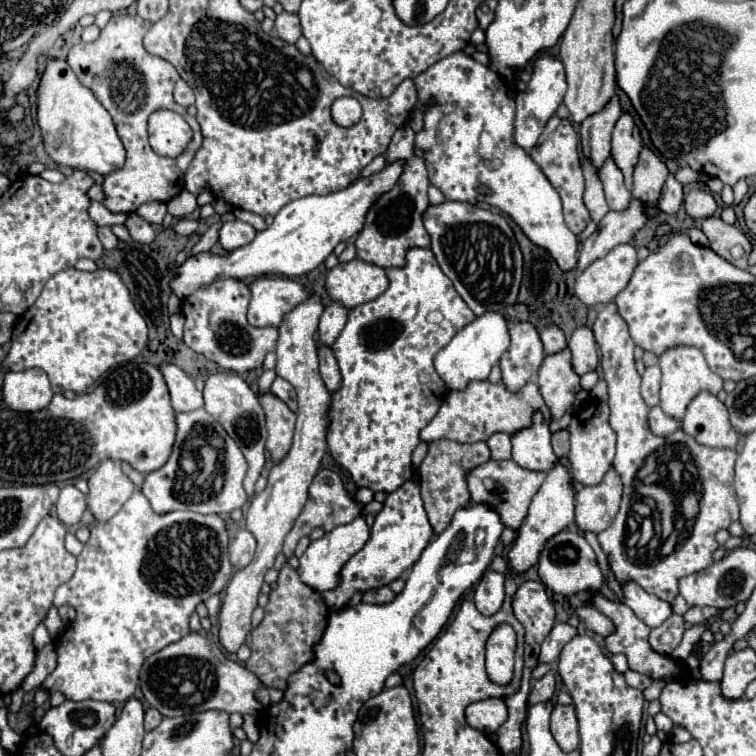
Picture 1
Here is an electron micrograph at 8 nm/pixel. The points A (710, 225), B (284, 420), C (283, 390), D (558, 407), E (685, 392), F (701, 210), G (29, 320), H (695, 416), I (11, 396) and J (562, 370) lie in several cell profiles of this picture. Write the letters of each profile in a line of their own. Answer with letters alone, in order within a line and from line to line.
A
B
C
D J
E
F
G
H
I

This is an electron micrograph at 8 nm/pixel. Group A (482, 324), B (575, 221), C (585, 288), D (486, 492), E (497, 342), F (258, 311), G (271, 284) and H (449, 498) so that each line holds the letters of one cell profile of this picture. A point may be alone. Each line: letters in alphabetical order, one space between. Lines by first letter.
A E
B
C
D
F G
H

